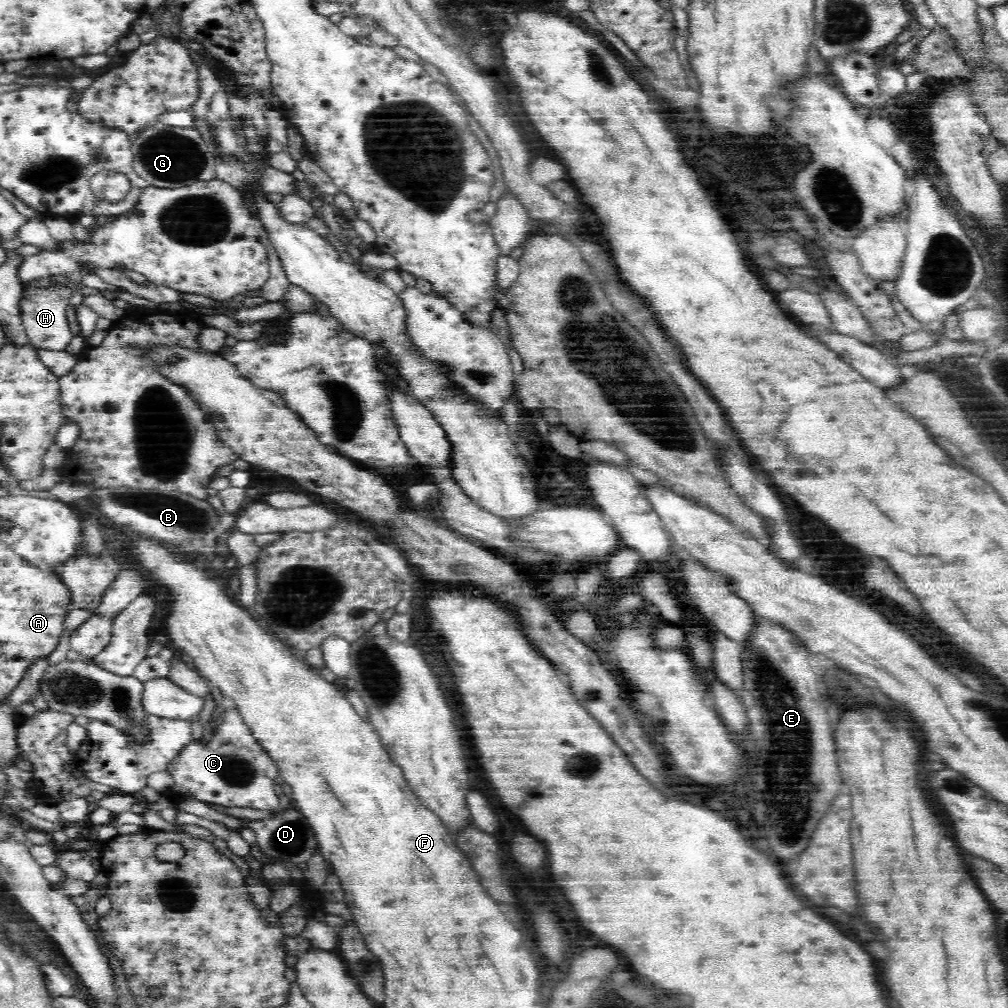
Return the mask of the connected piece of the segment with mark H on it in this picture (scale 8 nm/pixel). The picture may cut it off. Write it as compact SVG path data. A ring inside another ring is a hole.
M19 283L22 287L19 300L20 318L22 319L26 334L30 337L33 348L57 349L65 351L70 339L73 337L66 310L70 306L72 296L78 291L70 284L52 283L50 286L33 287L26 283Z

